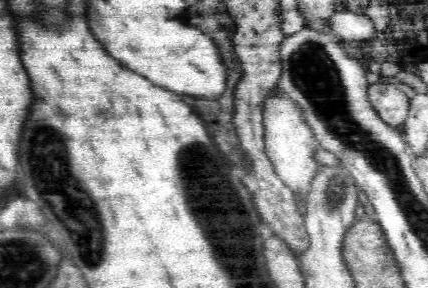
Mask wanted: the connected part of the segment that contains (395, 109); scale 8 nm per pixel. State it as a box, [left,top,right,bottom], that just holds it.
[368,79,411,129]

